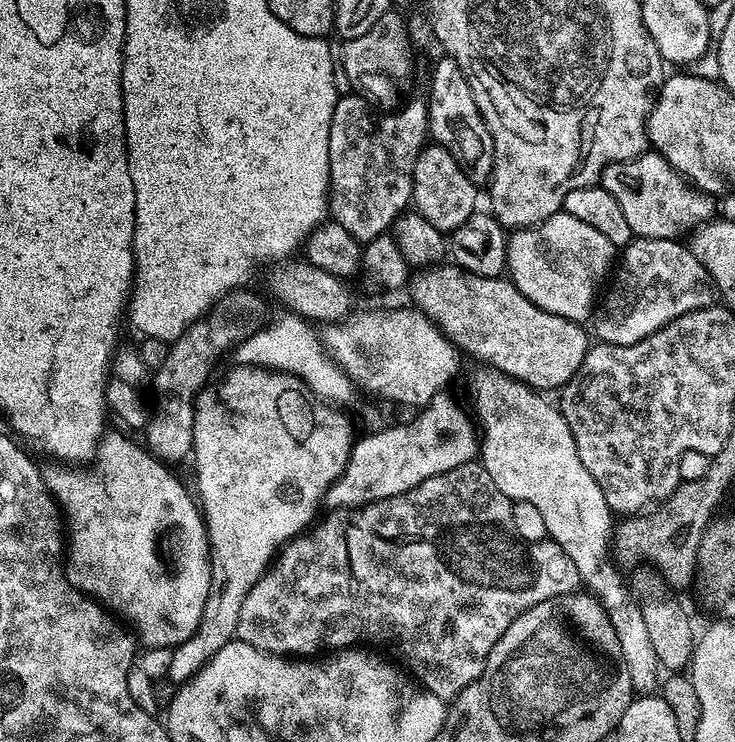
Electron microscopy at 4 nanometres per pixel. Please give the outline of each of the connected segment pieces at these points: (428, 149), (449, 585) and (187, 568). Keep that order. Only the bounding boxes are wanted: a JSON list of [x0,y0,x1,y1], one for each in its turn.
[[412,142,478,234],[235,462,582,702],[46,436,212,649]]

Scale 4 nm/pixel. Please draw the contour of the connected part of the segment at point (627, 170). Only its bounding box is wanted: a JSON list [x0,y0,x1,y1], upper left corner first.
[598,150,714,240]

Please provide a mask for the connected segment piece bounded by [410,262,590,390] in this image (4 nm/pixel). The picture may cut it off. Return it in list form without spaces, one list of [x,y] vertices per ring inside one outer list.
[[[444,262],[439,266],[417,271],[411,277],[411,288],[413,300],[411,303],[423,312],[457,349],[463,353],[469,352],[474,359],[480,360],[476,362],[483,362],[500,372],[505,372],[507,376],[521,380],[529,388],[537,390],[563,388],[574,378],[588,353],[590,336],[583,323],[576,323],[559,317],[558,314],[550,314],[546,310],[539,309],[534,302],[524,297],[508,278],[470,274],[464,268],[457,268],[455,263]]]

